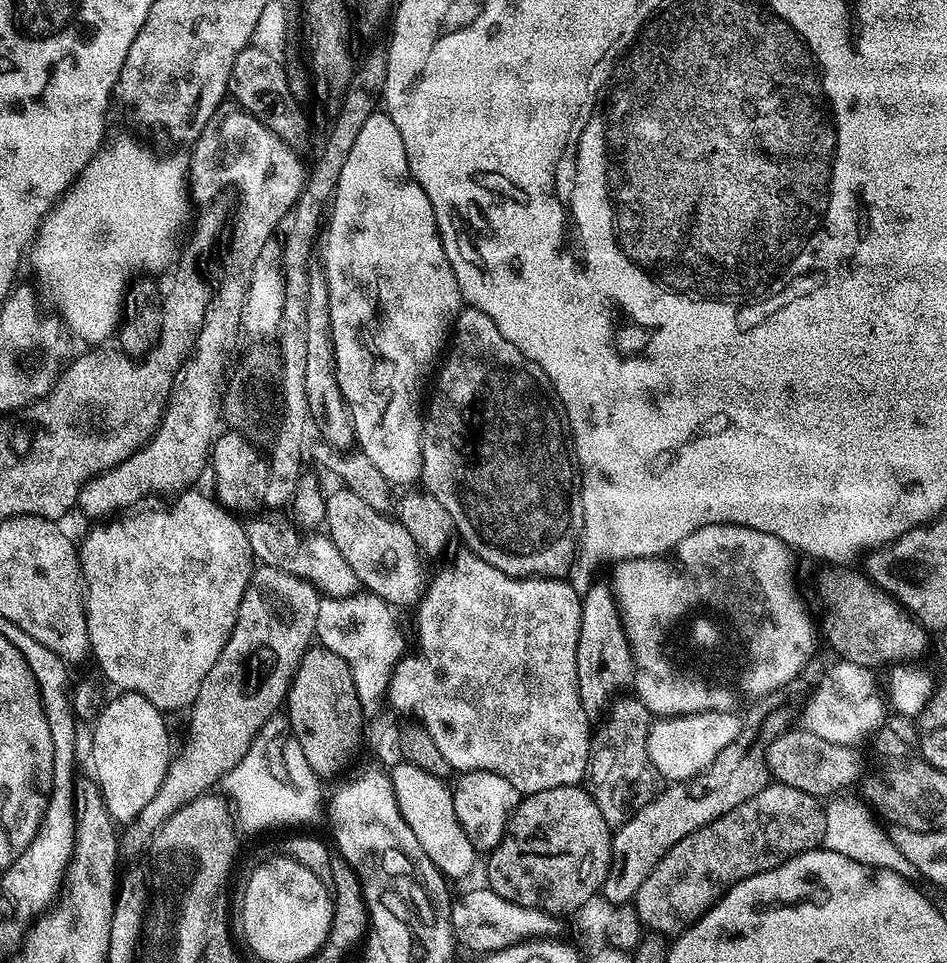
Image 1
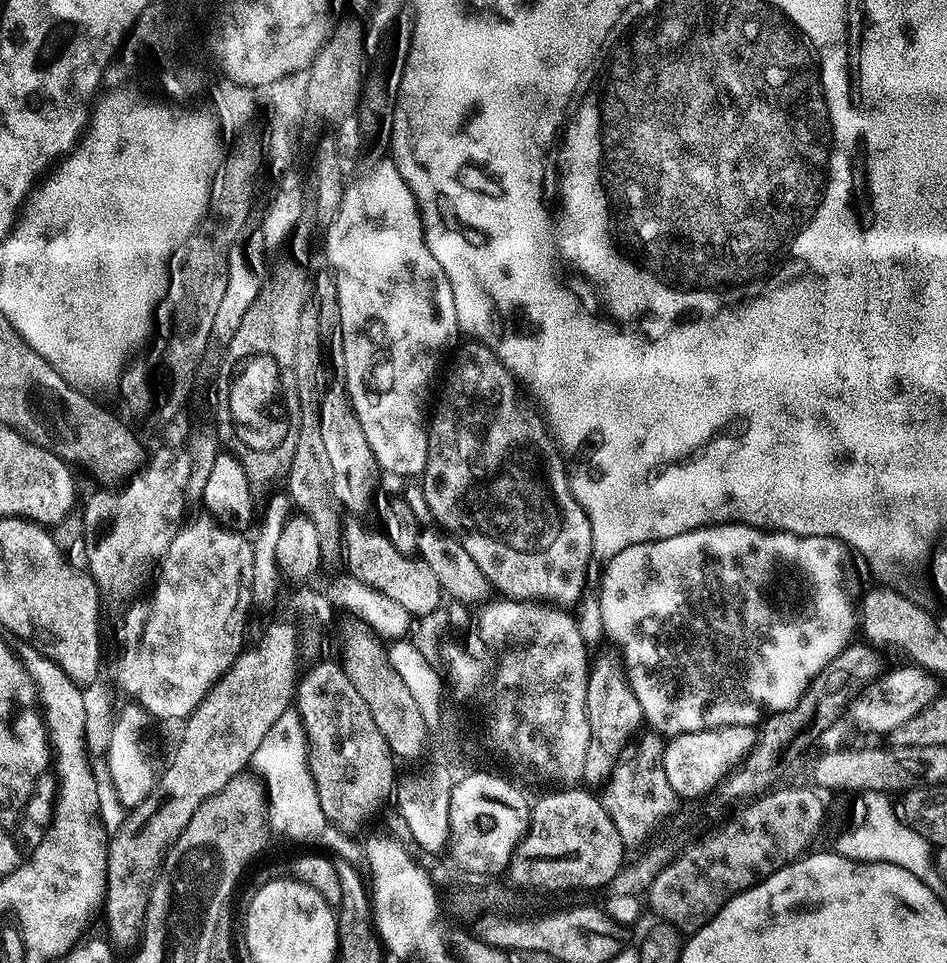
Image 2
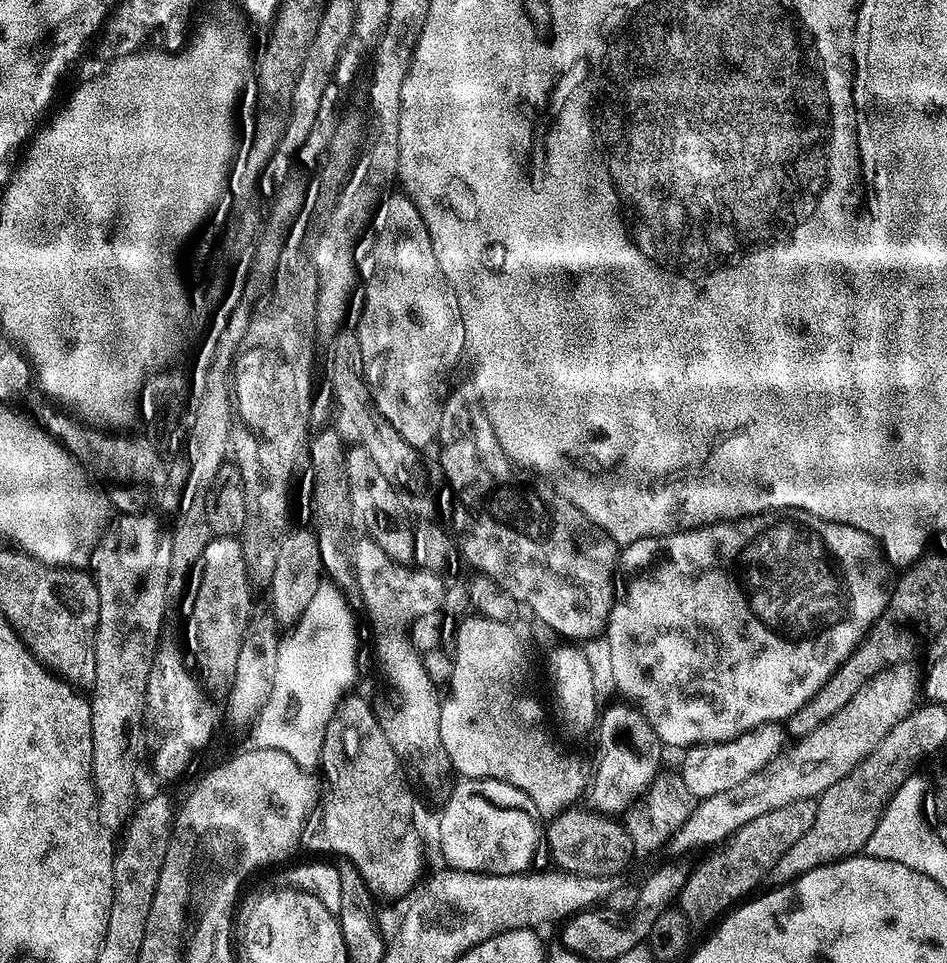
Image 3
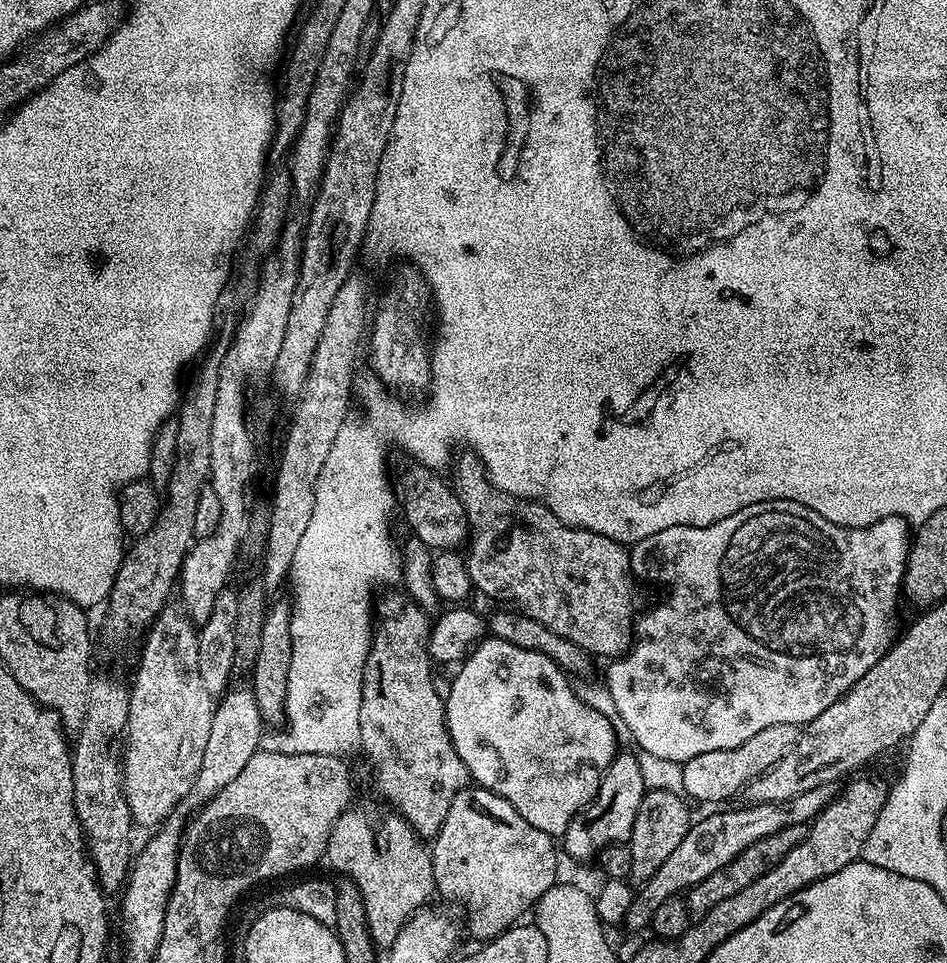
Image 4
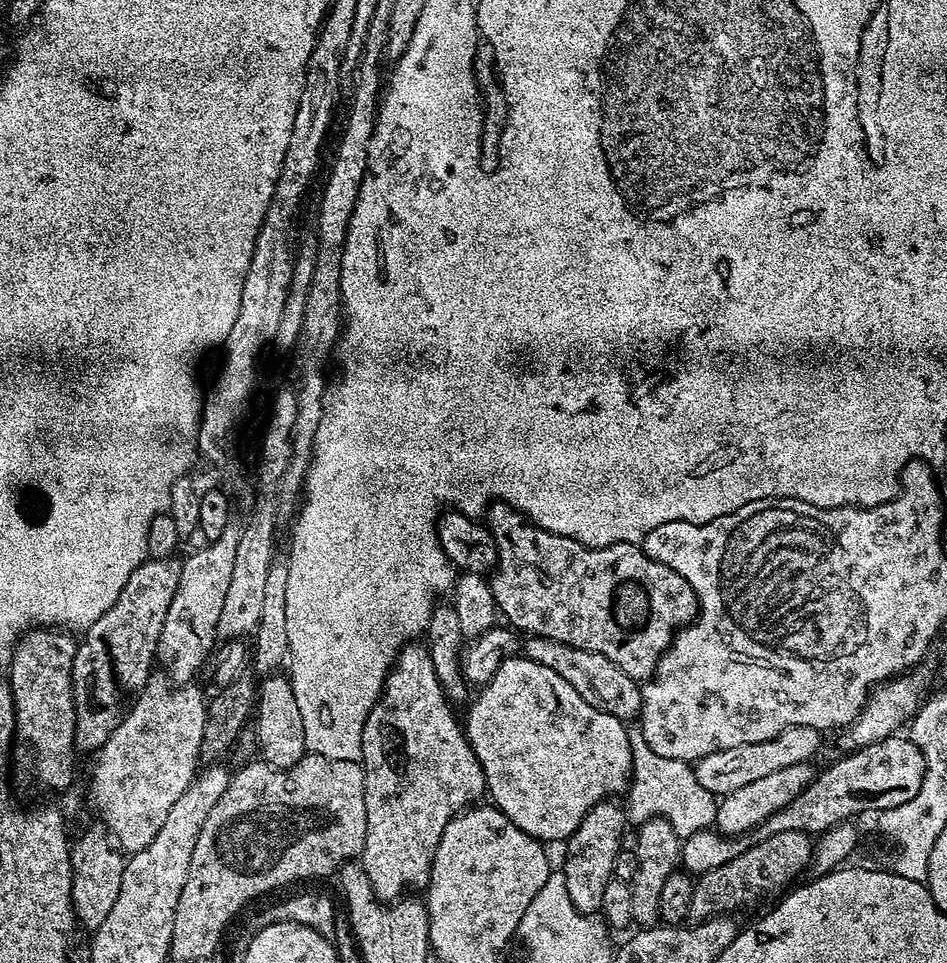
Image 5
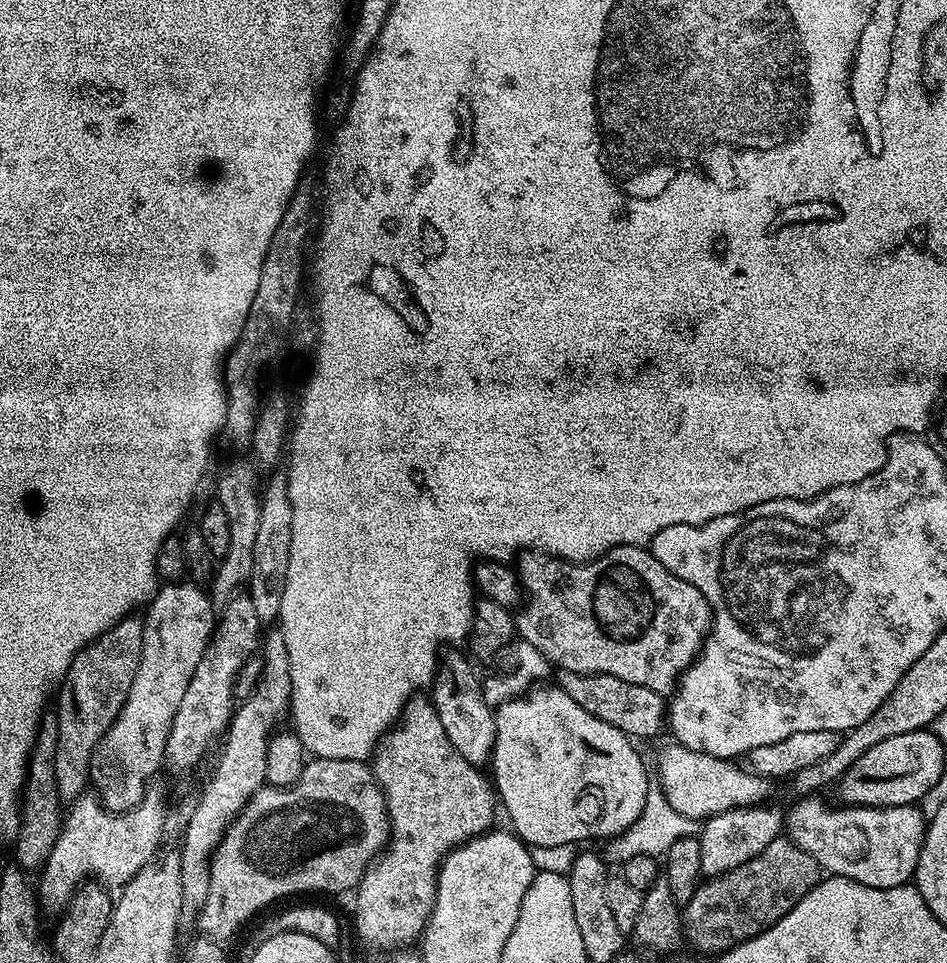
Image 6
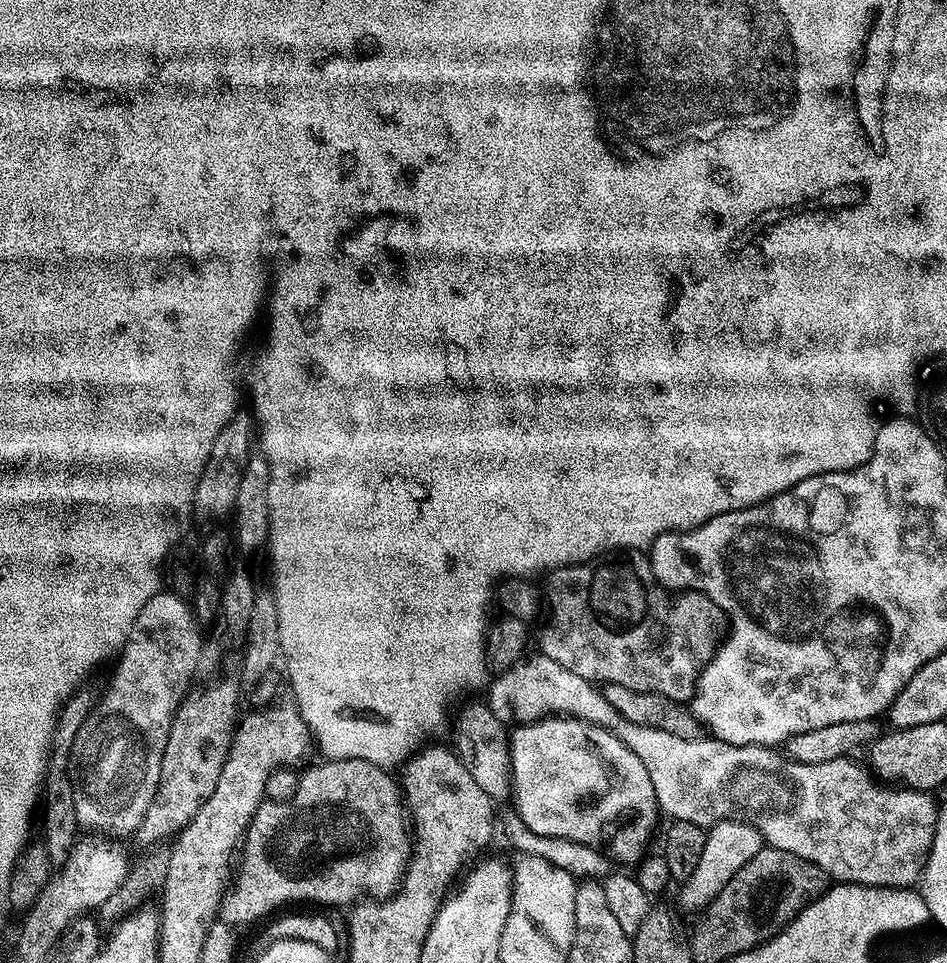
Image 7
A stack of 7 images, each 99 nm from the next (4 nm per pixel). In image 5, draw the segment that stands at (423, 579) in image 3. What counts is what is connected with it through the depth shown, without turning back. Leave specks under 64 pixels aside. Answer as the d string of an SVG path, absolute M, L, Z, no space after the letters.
M409 642L400 650L400 655L396 657L395 664L388 674L387 680L384 681L384 689L380 692L379 698L376 699L376 705L370 710L370 714L366 718L366 726L362 730L362 754L359 763L364 770L364 797L366 798L366 842L364 848L360 851L358 863L364 869L366 878L370 878L370 884L374 886L376 897L385 902L395 902L408 892L411 888L427 889L429 880L432 879L432 864L434 862L434 854L438 850L438 842L442 842L442 834L446 830L446 826L455 816L459 816L469 806L475 805L476 800L486 792L484 782L484 771L478 762L478 758L474 754L474 750L470 746L465 729L456 721L456 716L452 713L453 705L447 696L444 695L442 686L438 682L438 674L434 670L434 662L428 653L427 643Z

